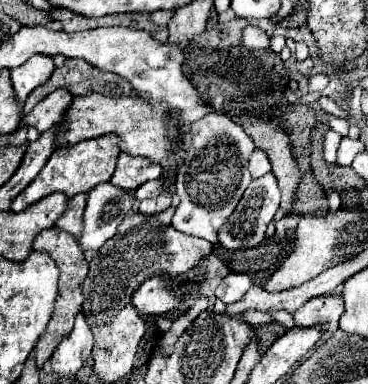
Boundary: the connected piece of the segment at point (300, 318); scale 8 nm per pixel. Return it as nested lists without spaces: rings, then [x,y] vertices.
[[[329,295],[319,299],[309,299],[301,309],[293,313],[295,327],[323,327],[323,337],[329,337],[339,329],[339,317],[343,313],[341,295]]]

